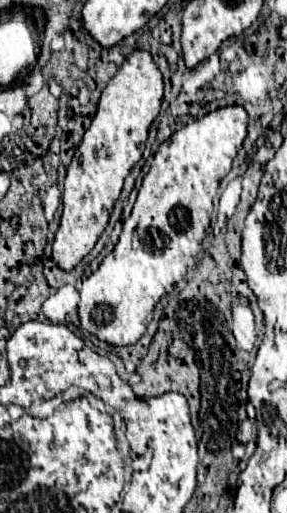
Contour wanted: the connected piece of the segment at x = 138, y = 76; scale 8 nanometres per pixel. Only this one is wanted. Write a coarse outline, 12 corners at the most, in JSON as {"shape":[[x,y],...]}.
{"shape":[[133,51],[67,167],[53,263],[97,243],[159,115],[163,79]]}

